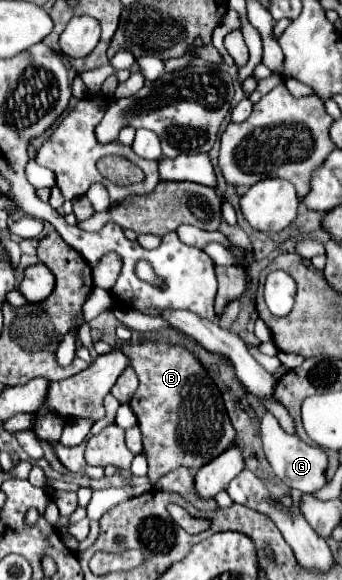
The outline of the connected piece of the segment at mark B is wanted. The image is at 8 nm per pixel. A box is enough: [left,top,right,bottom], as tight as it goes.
[123,343,235,487]

